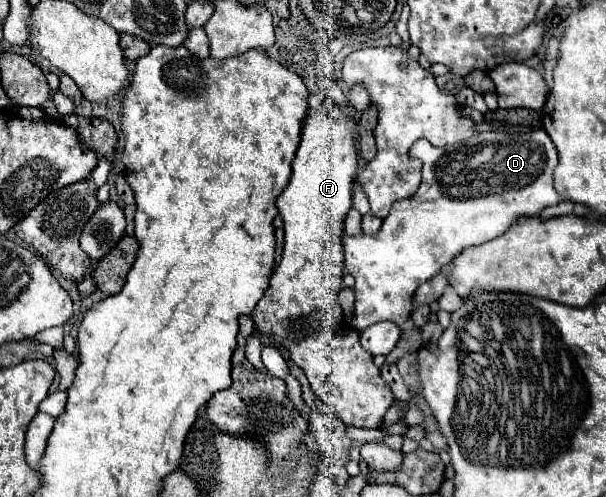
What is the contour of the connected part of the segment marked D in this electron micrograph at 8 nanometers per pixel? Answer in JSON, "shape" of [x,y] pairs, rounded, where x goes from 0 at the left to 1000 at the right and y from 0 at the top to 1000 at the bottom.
{"shape":[[[894,258],[868,270],[795,266],[785,278],[729,298],[719,298],[706,282],[693,278],[680,294],[680,314],[700,326],[696,370],[686,390],[680,398],[650,406],[644,431],[630,443],[630,459],[620,471],[564,475],[568,539],[587,563],[587,636],[578,644],[587,664],[607,660],[611,652],[630,644],[644,644],[650,652],[673,648],[683,584],[743,531],[756,507],[815,483],[855,439],[884,435],[894,419],[924,406],[924,394],[911,374],[911,346],[921,330],[921,310],[908,274]]]}

